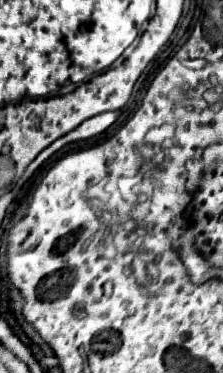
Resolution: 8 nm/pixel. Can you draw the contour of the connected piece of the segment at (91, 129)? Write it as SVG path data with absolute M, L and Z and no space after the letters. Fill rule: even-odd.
M104 112L104 114L98 114L90 120L84 120L74 132L68 132L66 136L58 138L54 144L50 144L42 154L40 154L40 160L38 164L42 164L46 158L50 158L54 152L58 152L62 146L70 144L70 142L78 142L78 140L86 140L86 138L94 138L98 134L102 134L108 126L112 126L116 120L116 114L114 112Z

